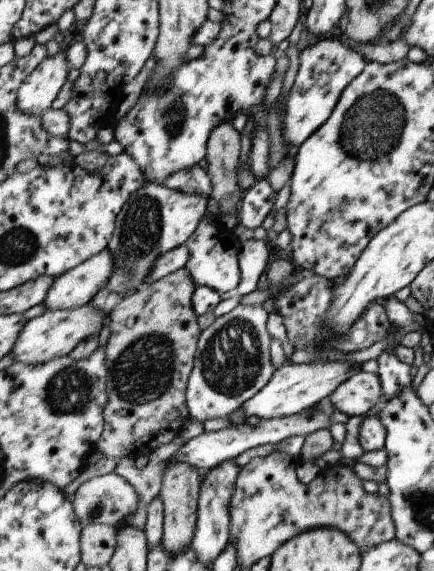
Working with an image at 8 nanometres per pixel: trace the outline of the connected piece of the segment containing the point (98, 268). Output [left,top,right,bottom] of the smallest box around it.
[43,250,113,311]

